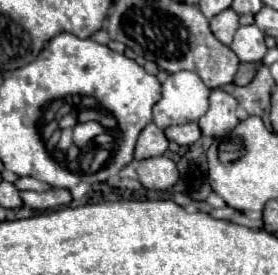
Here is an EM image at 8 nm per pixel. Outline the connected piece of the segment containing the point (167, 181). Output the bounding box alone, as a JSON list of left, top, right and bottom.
[137,156,179,190]

